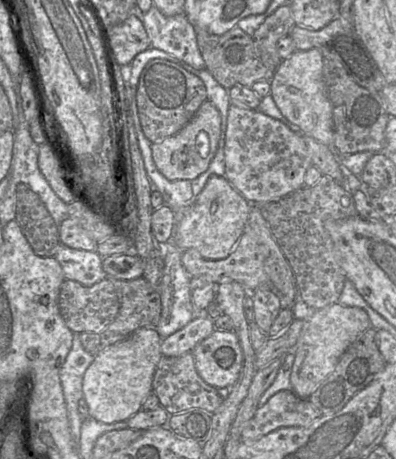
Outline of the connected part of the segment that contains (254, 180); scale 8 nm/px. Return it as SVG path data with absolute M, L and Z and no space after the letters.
M231 104L228 112L224 154L224 177L251 205L268 205L306 187L305 174L313 165L301 134L262 112L236 104Z

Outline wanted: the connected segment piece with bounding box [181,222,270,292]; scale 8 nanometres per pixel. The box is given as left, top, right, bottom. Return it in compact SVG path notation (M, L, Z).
M245 225L244 232L237 245L229 256L221 260L208 260L203 258L196 250L182 252L182 264L189 275L199 279L211 281L215 284L237 282L248 292L254 292L259 287L270 287L269 278L264 270L264 259L267 248L257 241L257 236L251 226Z

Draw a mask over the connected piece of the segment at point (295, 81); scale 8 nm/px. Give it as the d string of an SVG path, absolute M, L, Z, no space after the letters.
M317 48L304 51L295 51L288 58L282 60L278 68L275 70L270 80L271 91L276 105L282 114L293 124L299 126L303 133L316 139L328 147L333 148L334 141L334 123L333 123L333 107L327 96L324 79L323 79L323 55Z

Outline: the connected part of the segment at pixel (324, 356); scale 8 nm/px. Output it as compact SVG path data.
M336 303L316 311L306 312L304 327L293 350L294 363L290 376L293 392L302 399L308 399L335 370L348 346L370 327L367 313L357 307Z

